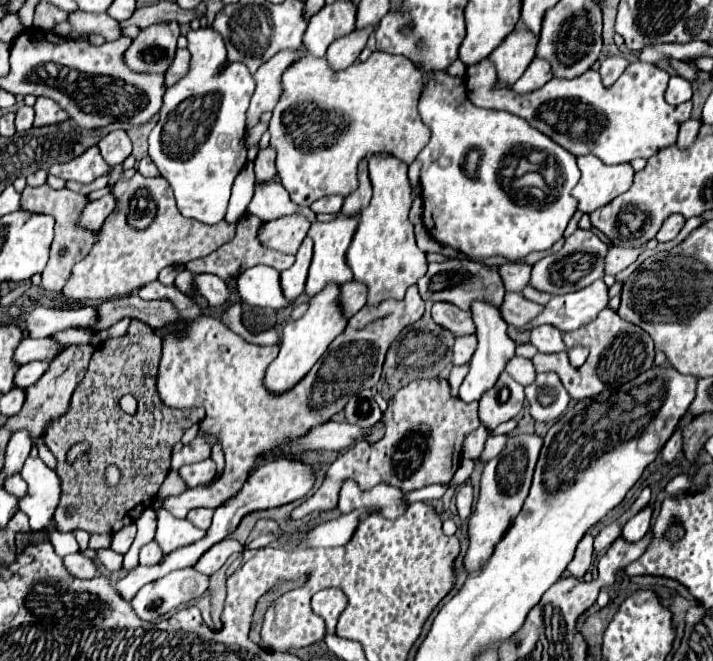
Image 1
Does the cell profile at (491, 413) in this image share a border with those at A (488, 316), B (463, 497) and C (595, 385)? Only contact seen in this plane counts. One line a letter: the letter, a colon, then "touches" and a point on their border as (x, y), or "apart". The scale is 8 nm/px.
A: touches (490, 387)
B: apart
C: apart

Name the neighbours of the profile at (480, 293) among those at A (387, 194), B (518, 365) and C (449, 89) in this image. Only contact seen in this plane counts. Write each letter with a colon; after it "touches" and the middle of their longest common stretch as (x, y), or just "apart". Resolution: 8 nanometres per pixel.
A: touches (424, 274)
B: apart
C: touches (471, 258)

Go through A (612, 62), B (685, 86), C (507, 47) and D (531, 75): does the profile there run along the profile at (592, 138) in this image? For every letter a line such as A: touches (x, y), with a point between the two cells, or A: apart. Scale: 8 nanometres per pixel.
A: touches (612, 82)
B: touches (671, 103)
C: touches (495, 71)
D: touches (531, 91)

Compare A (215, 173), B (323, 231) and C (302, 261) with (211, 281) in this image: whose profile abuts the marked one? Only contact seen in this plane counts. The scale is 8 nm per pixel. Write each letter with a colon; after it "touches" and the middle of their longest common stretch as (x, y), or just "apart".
A: apart
B: apart
C: apart

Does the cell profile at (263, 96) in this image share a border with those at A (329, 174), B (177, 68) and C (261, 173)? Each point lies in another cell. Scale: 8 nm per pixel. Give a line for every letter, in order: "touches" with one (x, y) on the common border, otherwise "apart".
A: touches (279, 81)
B: apart
C: apart

